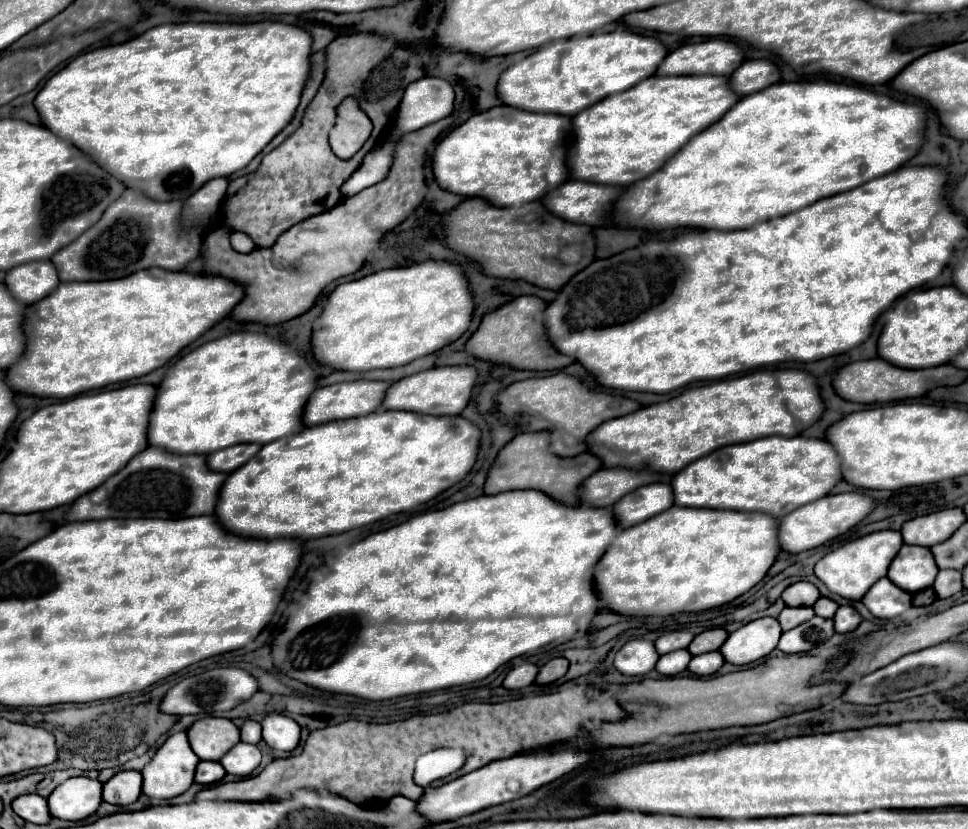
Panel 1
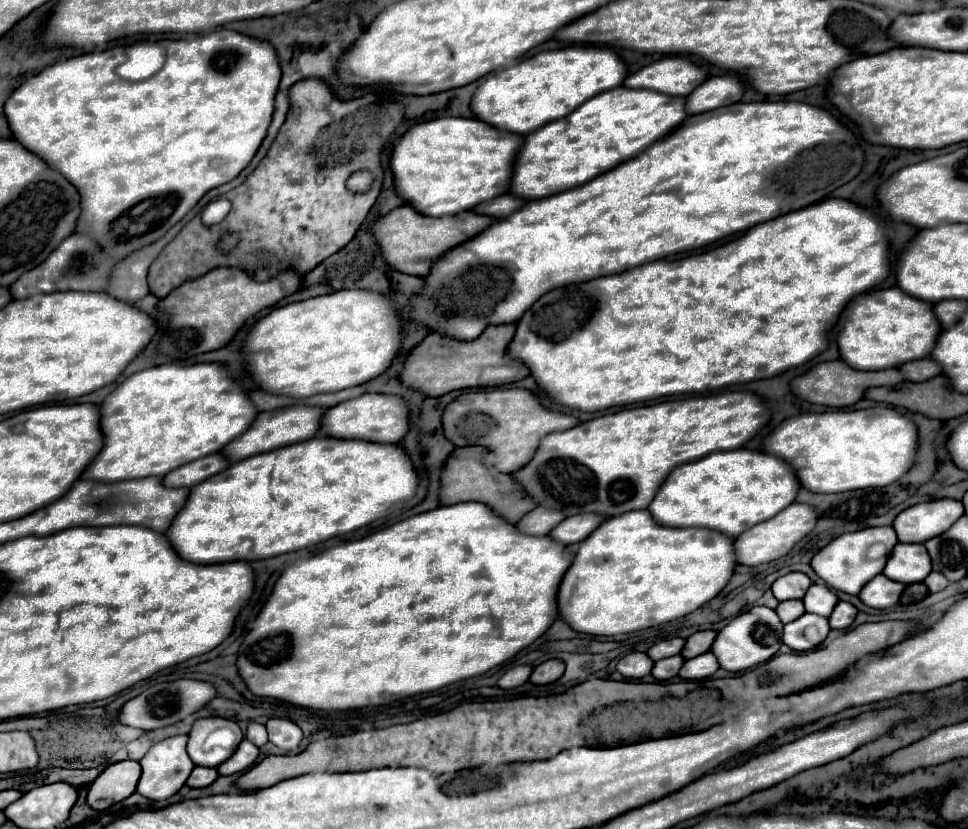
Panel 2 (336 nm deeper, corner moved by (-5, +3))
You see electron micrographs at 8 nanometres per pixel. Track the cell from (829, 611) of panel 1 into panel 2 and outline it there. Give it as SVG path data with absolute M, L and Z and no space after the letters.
M811 585L807 595L803 597L803 603L805 603L807 613L829 617L831 611L835 609L835 605L839 603L839 597L835 591L831 591L825 585Z

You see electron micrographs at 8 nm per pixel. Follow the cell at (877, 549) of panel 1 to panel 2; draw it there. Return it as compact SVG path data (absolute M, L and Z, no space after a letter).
M867 527L855 533L843 533L811 559L811 567L831 589L849 595L859 595L859 589L863 589L863 585L867 585L871 577L883 571L895 545L897 535L893 527Z

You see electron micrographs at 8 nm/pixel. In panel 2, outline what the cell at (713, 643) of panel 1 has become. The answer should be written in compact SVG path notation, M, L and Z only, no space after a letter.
M699 631L699 633L693 633L693 635L687 639L681 655L683 655L685 659L693 659L693 657L697 657L697 655L701 655L701 653L711 651L711 645L713 645L715 637L717 637L715 631Z

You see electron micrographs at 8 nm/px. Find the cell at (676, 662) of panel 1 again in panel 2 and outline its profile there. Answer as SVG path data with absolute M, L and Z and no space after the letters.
M673 655L673 657L665 657L665 659L659 659L651 671L651 675L659 681L669 681L673 677L677 677L679 669L683 667L685 659L681 655Z

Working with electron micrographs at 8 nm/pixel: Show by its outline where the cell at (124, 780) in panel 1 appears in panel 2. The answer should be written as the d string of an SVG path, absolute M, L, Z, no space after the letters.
M119 761L109 765L91 785L87 803L101 811L119 803L135 793L141 777L141 765L137 761Z

